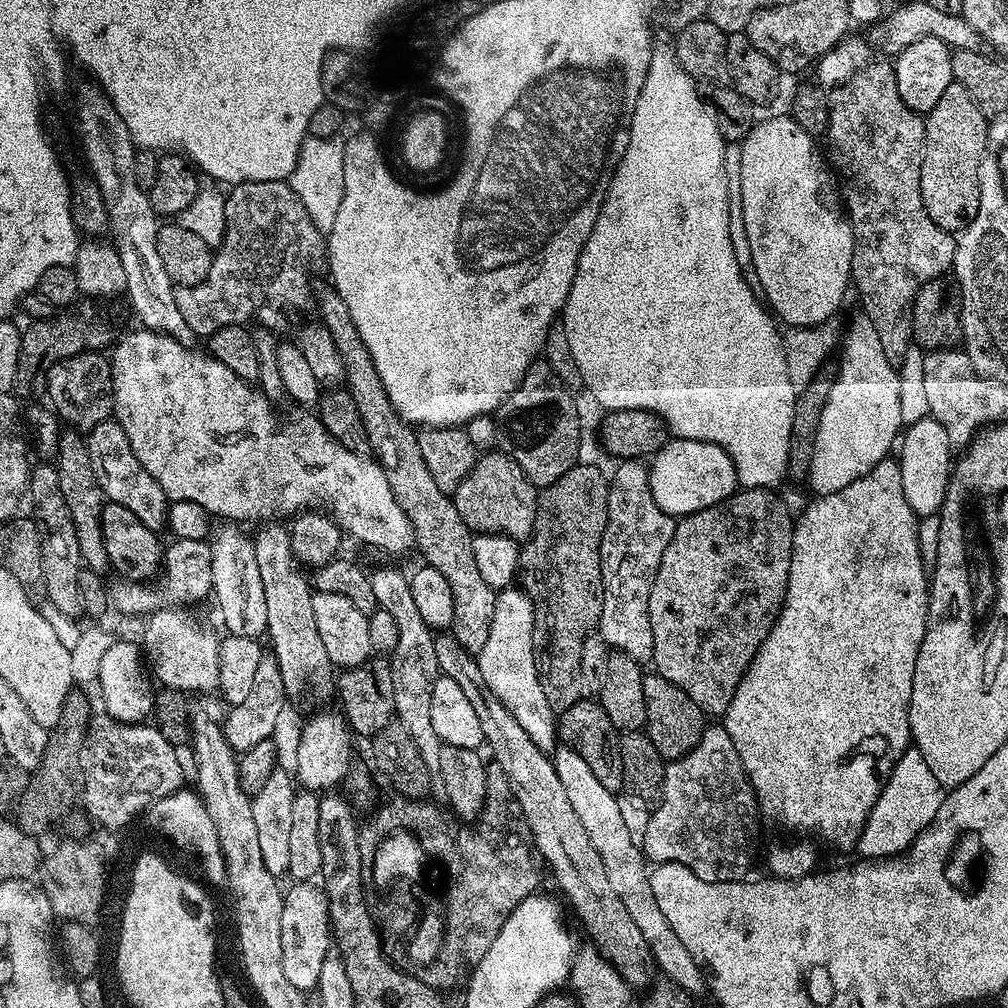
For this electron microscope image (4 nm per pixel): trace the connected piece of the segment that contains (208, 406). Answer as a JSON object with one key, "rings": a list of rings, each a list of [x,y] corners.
{"rings":[[[139,331],[130,333],[117,346],[116,353],[111,353],[110,356],[112,385],[114,386],[114,418],[122,426],[122,430],[126,430],[126,438],[130,438],[130,446],[138,458],[138,462],[142,462],[142,466],[146,466],[146,474],[150,474],[150,478],[154,478],[154,482],[158,482],[158,486],[162,486],[165,497],[169,501],[198,502],[198,506],[202,506],[205,512],[213,517],[225,516],[228,519],[225,521],[228,522],[258,520],[262,516],[268,516],[264,518],[284,518],[280,516],[288,515],[291,517],[293,514],[299,514],[313,506],[323,506],[325,509],[332,508],[328,510],[330,510],[332,519],[339,524],[341,533],[348,535],[349,532],[354,539],[361,540],[364,544],[370,544],[374,548],[381,548],[384,552],[413,551],[416,542],[414,530],[410,526],[406,514],[402,514],[402,506],[398,506],[398,502],[394,502],[394,494],[390,491],[390,482],[386,482],[386,474],[380,469],[380,465],[376,463],[375,459],[354,450],[346,450],[346,446],[342,446],[342,442],[335,440],[315,415],[300,416],[297,420],[288,420],[285,424],[280,424],[279,418],[276,417],[275,410],[277,409],[274,404],[249,381],[234,374],[234,370],[230,370],[230,366],[218,362],[213,356],[207,355],[203,351],[195,352],[194,349],[188,348],[192,346],[185,341],[175,340],[173,336],[168,336],[165,332]]]}

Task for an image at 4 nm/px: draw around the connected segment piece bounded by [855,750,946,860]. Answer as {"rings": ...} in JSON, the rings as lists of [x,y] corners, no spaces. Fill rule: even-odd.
{"rings":[[[915,750],[904,752],[884,781],[884,789],[866,818],[866,826],[858,838],[855,851],[861,852],[859,855],[869,860],[901,855],[924,833],[926,826],[930,826],[945,795],[938,778],[934,778],[930,766],[926,766],[926,758],[922,758],[922,754]]]}

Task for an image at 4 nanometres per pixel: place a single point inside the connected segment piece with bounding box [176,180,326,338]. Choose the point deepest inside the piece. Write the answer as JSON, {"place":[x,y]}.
{"place":[266,261]}

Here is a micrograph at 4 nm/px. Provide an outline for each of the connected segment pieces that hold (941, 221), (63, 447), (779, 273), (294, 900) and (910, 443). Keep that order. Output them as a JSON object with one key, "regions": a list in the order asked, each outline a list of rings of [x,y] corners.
{"regions":[[[[953,82],[923,117],[924,157],[920,193],[926,214],[942,230],[959,234],[976,216],[980,205],[980,163],[988,145],[989,117],[970,98],[966,86]]],[[[64,430],[60,433],[60,442],[56,445],[54,463],[58,470],[58,486],[62,486],[62,498],[70,506],[70,518],[74,518],[74,530],[78,534],[81,561],[93,572],[101,574],[109,571],[110,565],[106,546],[102,542],[100,515],[106,503],[102,486],[94,474],[94,462],[90,462],[90,450],[85,437],[79,431]]],[[[791,115],[772,116],[769,120],[761,119],[753,124],[750,134],[740,144],[742,150],[742,213],[745,214],[746,236],[749,239],[750,254],[752,255],[751,271],[756,272],[756,280],[760,283],[759,291],[764,291],[763,299],[766,301],[767,307],[781,321],[782,319],[792,328],[815,328],[824,326],[829,323],[828,319],[835,314],[840,308],[840,303],[844,300],[848,288],[850,292],[850,281],[852,279],[852,255],[854,254],[854,238],[852,237],[852,225],[843,215],[839,216],[834,209],[841,207],[842,196],[838,191],[837,181],[834,179],[833,173],[830,171],[829,161],[822,153],[816,149],[817,141],[806,130],[802,130],[802,126],[798,126],[798,122],[792,119]]],[[[296,882],[291,886],[292,889],[287,889],[284,892],[284,905],[282,906],[282,970],[286,970],[286,979],[290,981],[290,986],[294,986],[305,994],[311,993],[316,987],[318,978],[322,978],[322,962],[326,962],[326,958],[330,955],[330,947],[333,939],[332,919],[328,916],[328,898],[324,895],[323,887],[317,886],[312,882]]],[[[931,418],[909,424],[903,429],[898,452],[899,448],[898,463],[902,470],[902,490],[906,502],[910,502],[910,510],[914,510],[920,518],[937,515],[946,496],[948,478],[952,474],[954,463],[954,445],[946,434],[946,426]]]]}

